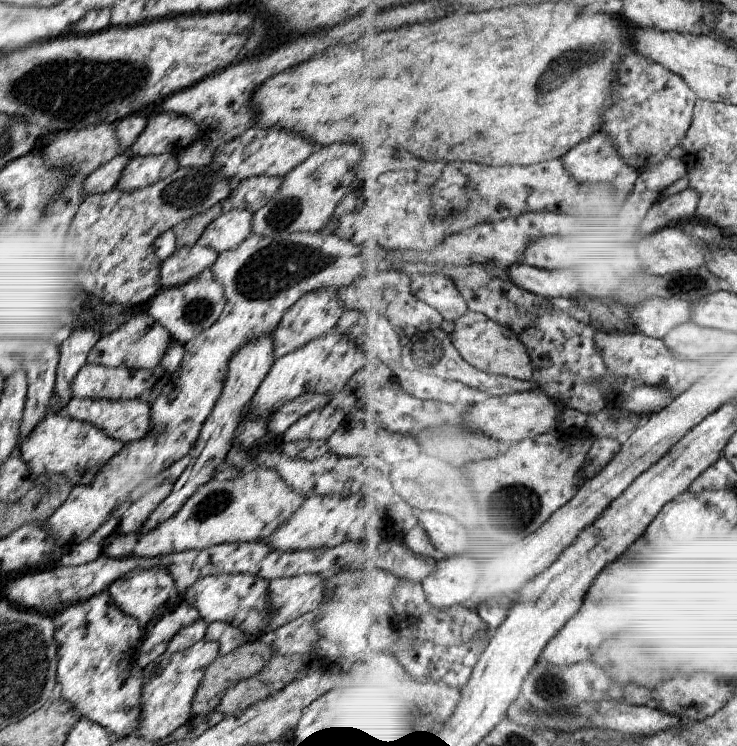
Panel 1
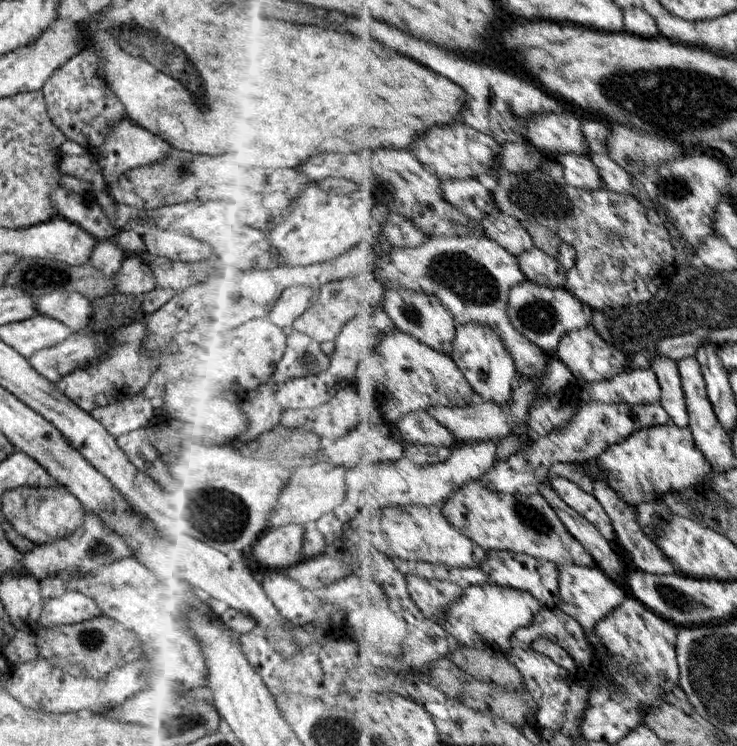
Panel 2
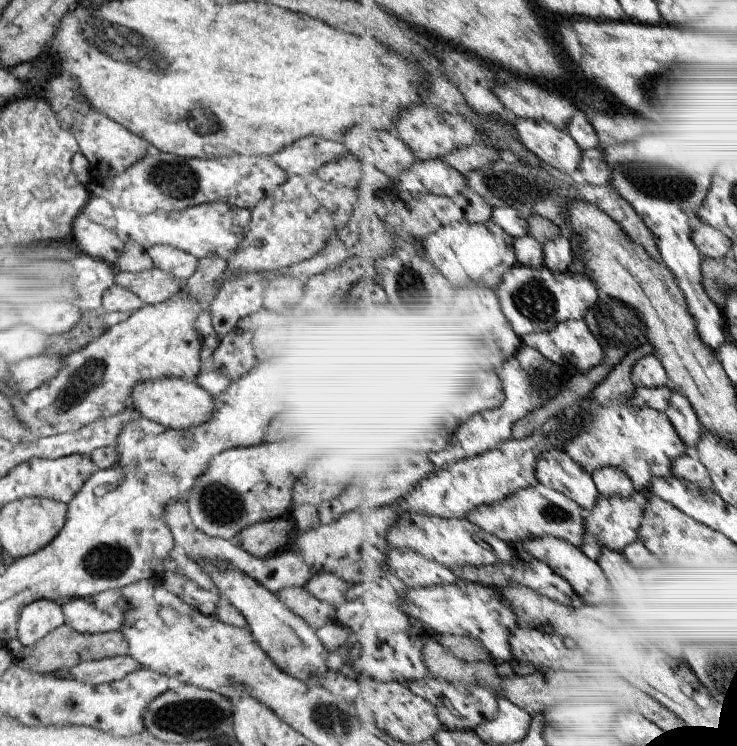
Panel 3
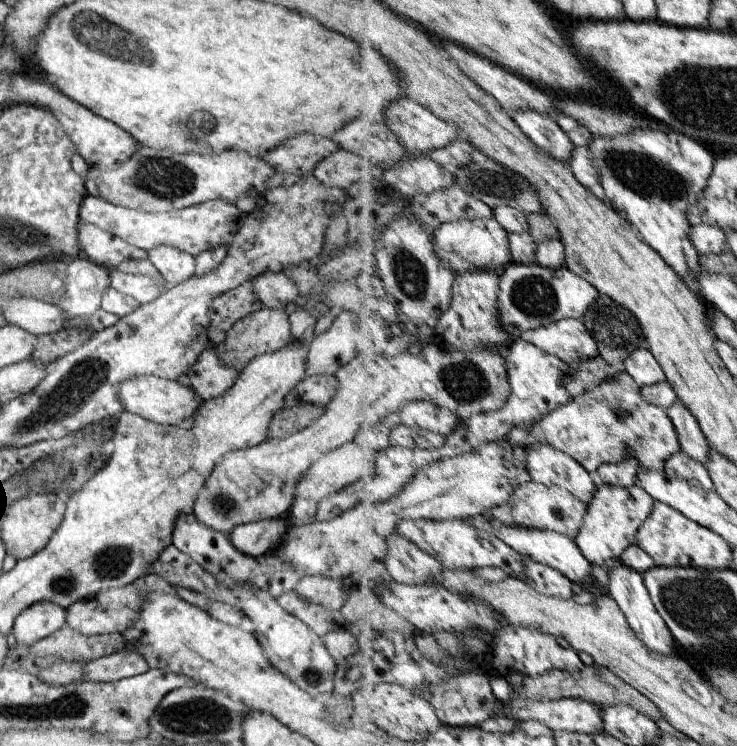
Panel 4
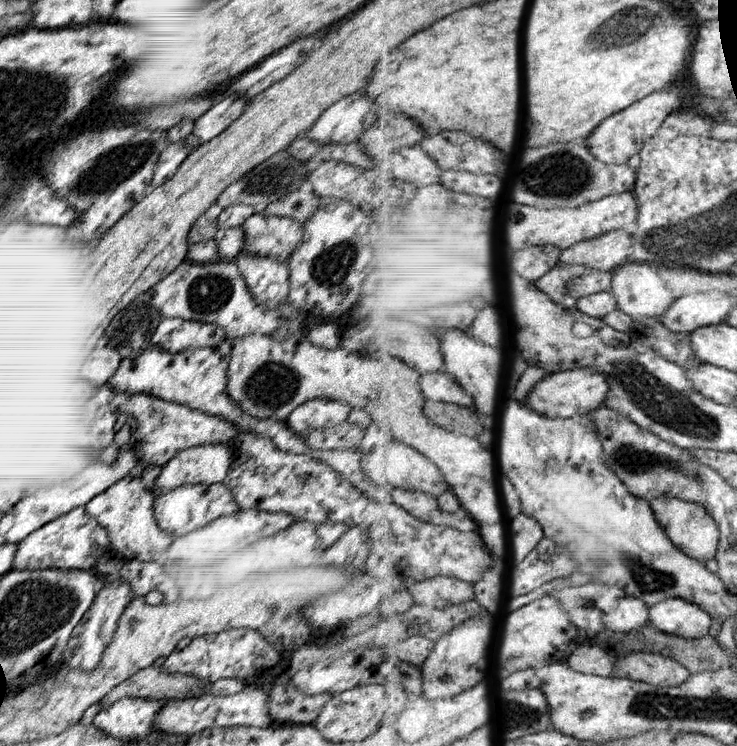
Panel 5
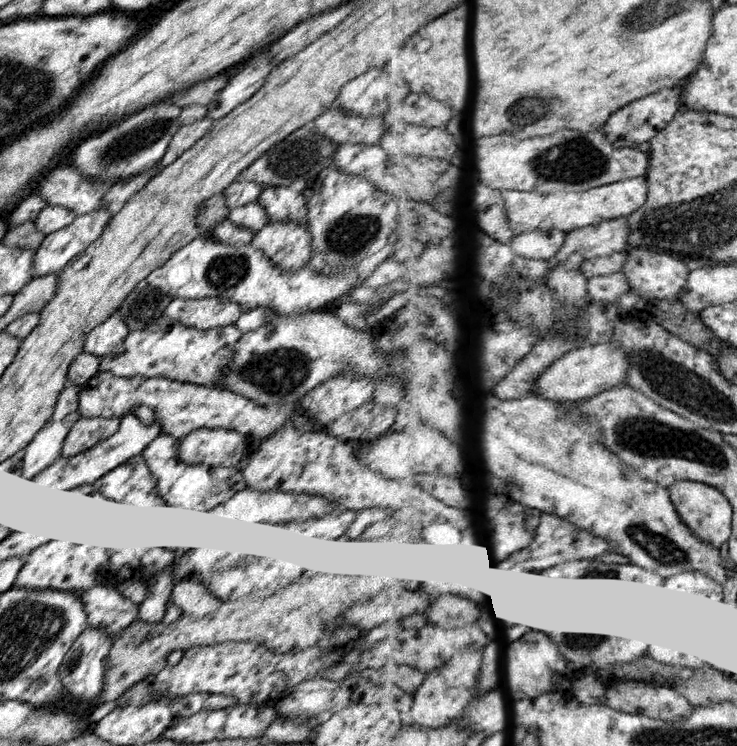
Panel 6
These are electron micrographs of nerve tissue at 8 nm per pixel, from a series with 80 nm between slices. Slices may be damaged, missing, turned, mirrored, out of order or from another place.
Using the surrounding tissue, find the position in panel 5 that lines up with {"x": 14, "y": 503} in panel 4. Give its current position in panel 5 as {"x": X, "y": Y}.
{"x": 706, "y": 501}

